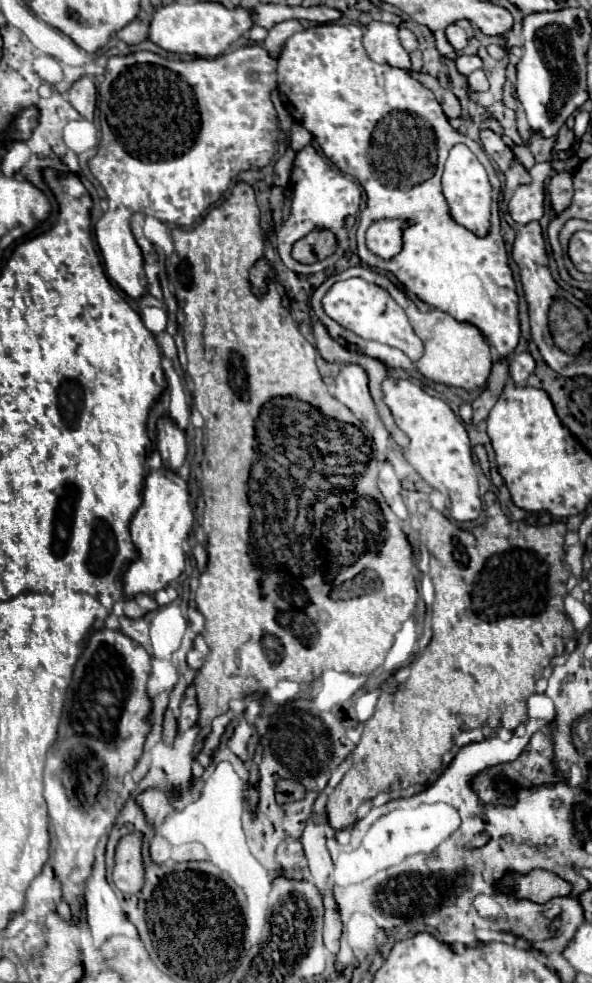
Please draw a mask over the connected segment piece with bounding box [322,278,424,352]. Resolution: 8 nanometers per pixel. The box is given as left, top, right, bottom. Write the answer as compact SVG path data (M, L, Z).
M350 278L344 282L336 282L324 296L322 304L330 318L334 318L338 324L356 332L362 338L392 344L402 352L424 352L424 344L420 338L414 336L414 330L412 330L404 310L380 286L368 284L362 278Z

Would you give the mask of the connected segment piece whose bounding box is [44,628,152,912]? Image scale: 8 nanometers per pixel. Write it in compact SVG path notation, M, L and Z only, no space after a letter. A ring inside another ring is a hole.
M108 628L96 630L90 636L82 656L78 658L74 666L70 690L66 692L58 740L52 746L50 756L46 756L44 798L48 804L50 822L56 832L52 870L62 884L62 898L66 900L72 912L84 910L84 904L86 904L84 890L92 874L96 844L100 842L102 834L106 834L114 824L116 802L122 790L122 776L134 770L136 762L142 756L144 742L150 734L148 716L152 712L152 700L146 692L146 682L150 676L150 660L152 656L136 640L128 638L120 630L108 630ZM70 798L80 798L80 804L72 804Z

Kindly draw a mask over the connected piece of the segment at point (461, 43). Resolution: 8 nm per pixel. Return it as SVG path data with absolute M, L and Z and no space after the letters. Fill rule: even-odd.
M452 24L452 26L446 28L446 38L448 38L448 42L452 44L454 50L462 50L468 44L466 32L460 26L456 26L456 24Z

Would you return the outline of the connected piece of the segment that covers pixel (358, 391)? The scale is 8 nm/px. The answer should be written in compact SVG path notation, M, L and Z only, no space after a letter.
M344 364L334 378L334 398L338 398L344 406L352 410L356 418L362 420L366 430L372 434L374 446L376 446L376 456L380 460L386 458L386 448L388 448L388 430L384 428L376 406L372 402L372 396L368 392L368 374L362 366L358 364Z

